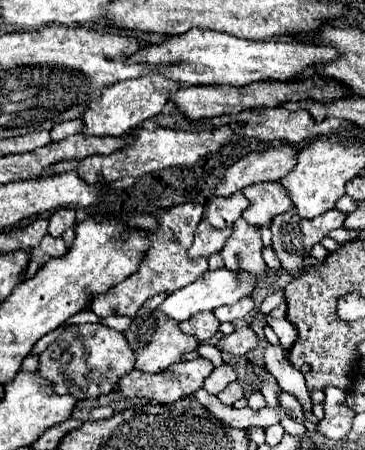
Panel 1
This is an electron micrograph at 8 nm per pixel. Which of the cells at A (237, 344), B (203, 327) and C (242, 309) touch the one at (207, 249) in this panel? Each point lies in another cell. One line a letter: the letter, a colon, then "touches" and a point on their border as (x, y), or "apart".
A: apart
B: apart
C: apart

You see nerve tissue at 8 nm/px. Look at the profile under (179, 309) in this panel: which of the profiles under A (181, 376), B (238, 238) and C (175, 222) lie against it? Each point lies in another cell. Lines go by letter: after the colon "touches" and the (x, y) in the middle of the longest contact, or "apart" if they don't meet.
A: apart
B: touches (241, 271)
C: touches (188, 283)

